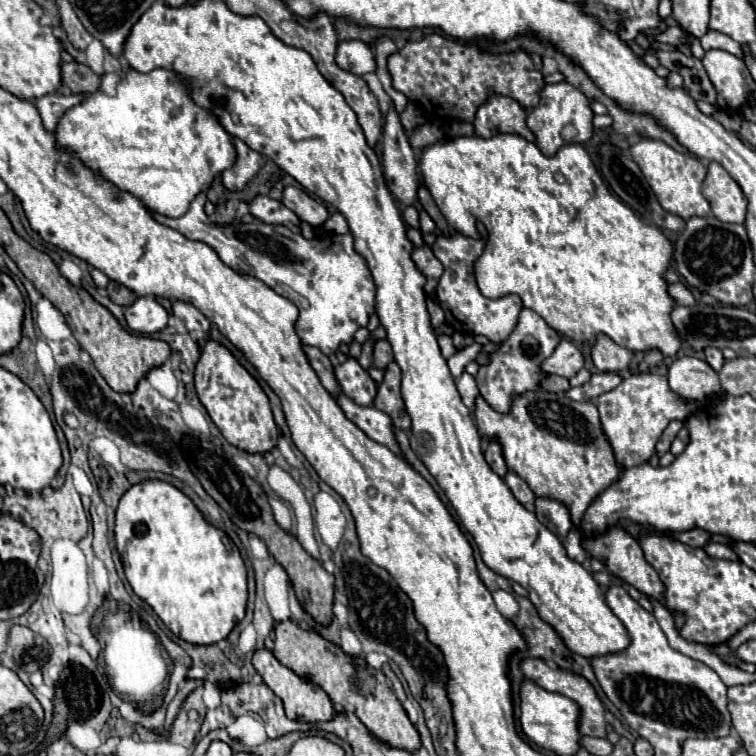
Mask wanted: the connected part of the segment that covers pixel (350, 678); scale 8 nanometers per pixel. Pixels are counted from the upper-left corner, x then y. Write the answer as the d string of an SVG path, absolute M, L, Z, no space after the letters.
M290 620L276 626L274 644L274 656L278 662L296 672L300 678L320 686L330 696L330 700L344 706L346 712L354 712L358 720L370 730L370 734L374 734L380 742L402 748L406 752L416 752L420 748L418 730L410 722L392 688L386 684L386 676L382 672L370 668L368 664L362 664L360 658L344 654L338 646L326 642L316 632L302 632Z

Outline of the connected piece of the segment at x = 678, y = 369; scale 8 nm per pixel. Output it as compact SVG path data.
M678 358L668 372L670 388L690 400L708 400L722 394L718 374L700 358Z

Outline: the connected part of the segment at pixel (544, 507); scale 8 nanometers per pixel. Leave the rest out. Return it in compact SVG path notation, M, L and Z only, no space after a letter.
M536 498L536 518L546 524L546 528L556 534L558 538L564 538L568 530L572 528L570 510L566 504L552 500L552 498Z

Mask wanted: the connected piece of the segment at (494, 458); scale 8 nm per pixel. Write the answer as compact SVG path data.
M490 442L490 444L484 446L484 458L486 458L486 462L492 466L492 470L494 470L500 478L506 476L508 468L506 468L506 462L504 462L504 458L502 458L502 450L500 450L500 446L498 446L496 442Z

